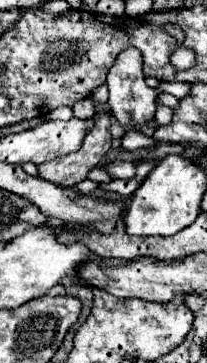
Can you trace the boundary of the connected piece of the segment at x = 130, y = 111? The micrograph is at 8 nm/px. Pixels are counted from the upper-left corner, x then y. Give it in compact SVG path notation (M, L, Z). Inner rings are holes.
M128 47L124 49L116 63L112 65L112 69L108 71L108 79L106 79L106 85L108 85L108 91L110 91L110 99L108 99L108 105L110 105L110 111L112 115L118 119L118 123L122 127L140 127L140 133L144 133L146 137L152 137L154 131L158 129L156 125L152 125L154 121L154 113L156 113L156 97L158 97L158 91L160 93L170 93L181 99L188 94L191 84L184 82L164 82L161 81L157 88L150 89L144 81L144 73L142 73L142 57L140 57L140 51L136 47Z

